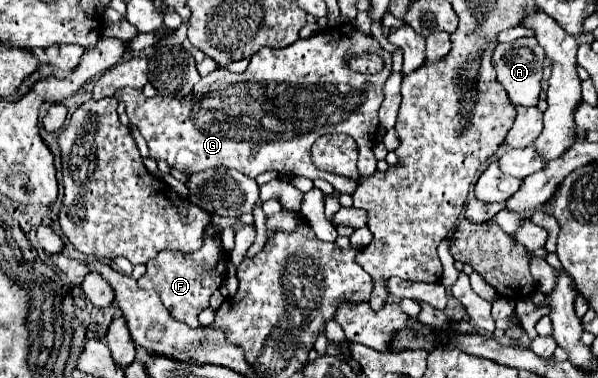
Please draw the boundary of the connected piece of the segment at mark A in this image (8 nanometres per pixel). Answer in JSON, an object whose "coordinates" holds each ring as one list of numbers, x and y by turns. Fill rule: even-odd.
{"coordinates":[[522,37,512,43,500,43,492,53,492,63,498,73,496,81,506,89,506,95,514,105,534,107,538,103,544,69,544,49,538,45,538,41,534,41,534,37]]}

